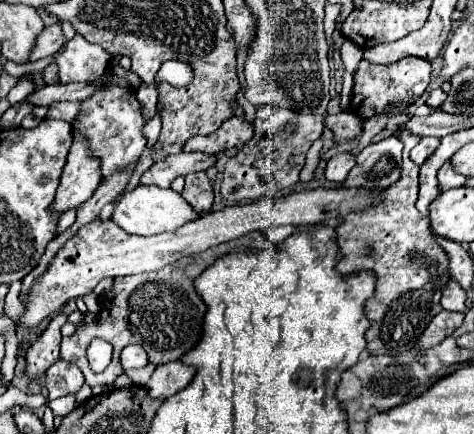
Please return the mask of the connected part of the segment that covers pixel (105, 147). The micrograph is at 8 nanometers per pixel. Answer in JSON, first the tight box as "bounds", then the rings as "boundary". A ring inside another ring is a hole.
{"bounds":[74,86,146,178],"boundary":[[[108,86],[108,90],[100,90],[100,94],[96,94],[96,98],[90,98],[88,102],[84,102],[80,106],[82,106],[80,116],[76,118],[74,128],[80,130],[90,140],[92,154],[98,156],[102,162],[102,178],[112,174],[112,170],[124,168],[128,162],[136,160],[142,154],[142,150],[146,148],[146,138],[140,134],[144,120],[142,120],[142,112],[140,112],[140,102],[136,100],[136,94],[132,90],[120,90],[120,86]]]}

